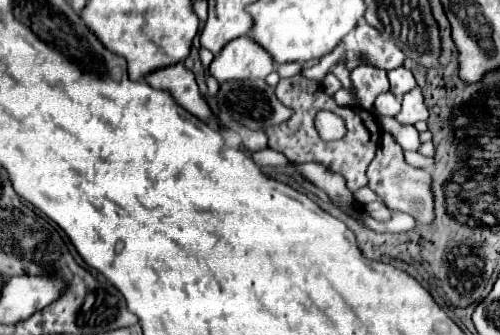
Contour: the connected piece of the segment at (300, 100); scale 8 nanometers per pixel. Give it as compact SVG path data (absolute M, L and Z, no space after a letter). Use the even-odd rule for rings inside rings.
M301 73L289 77L289 79L281 79L275 93L277 93L277 99L285 107L293 109L293 115L285 123L263 129L263 133L269 139L269 149L283 153L289 159L289 163L295 163L295 165L309 163L309 161L325 165L329 171L333 171L333 173L337 173L337 175L341 175L345 179L349 191L357 191L357 189L365 187L367 185L365 169L375 157L375 151L379 147L379 135L381 135L381 127L379 127L375 115L361 109L361 107L339 107L333 101L333 97L329 97L323 91L321 83L317 83L313 79L307 79ZM319 109L329 109L329 111L333 111L333 113L337 113L337 115L341 115L345 119L347 133L345 133L345 137L341 141L325 143L325 141L321 141L317 137L313 117L315 117L315 113Z

